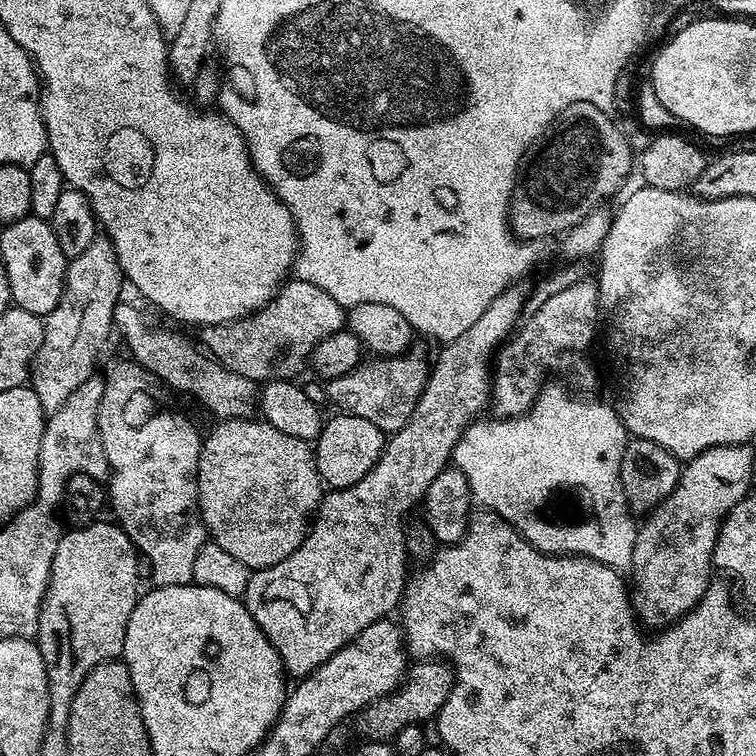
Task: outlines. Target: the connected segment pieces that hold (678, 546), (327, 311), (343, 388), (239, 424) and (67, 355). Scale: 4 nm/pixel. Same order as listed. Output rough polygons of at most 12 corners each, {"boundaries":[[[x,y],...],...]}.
{"boundaries":[[[748,446],[707,448],[636,530],[641,625],[685,616],[720,524],[750,491]],[[292,278],[202,344],[247,380],[292,380],[345,324],[344,305]],[[417,350],[365,358],[326,400],[385,434],[410,418],[430,371]],[[260,418],[203,437],[211,543],[249,570],[298,550],[326,492],[313,445]],[[98,234],[69,261],[29,372],[45,413],[94,374],[121,264]]]}

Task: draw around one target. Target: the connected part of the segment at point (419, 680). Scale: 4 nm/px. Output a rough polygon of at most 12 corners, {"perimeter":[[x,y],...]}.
{"perimeter":[[428,658],[363,709],[364,736],[427,725],[452,693],[451,663]]}

